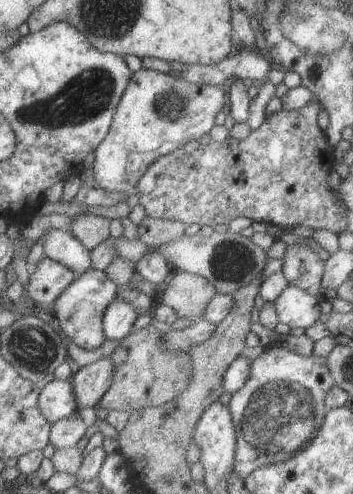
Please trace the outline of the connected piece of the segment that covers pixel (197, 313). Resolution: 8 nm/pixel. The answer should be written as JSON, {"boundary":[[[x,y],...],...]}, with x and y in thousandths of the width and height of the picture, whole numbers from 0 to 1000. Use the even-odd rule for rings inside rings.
{"boundary":[[[493,547],[482,569],[459,585],[456,611],[484,617],[510,644],[535,646],[541,656],[575,646],[584,623],[618,595],[595,567],[507,547]]]}

